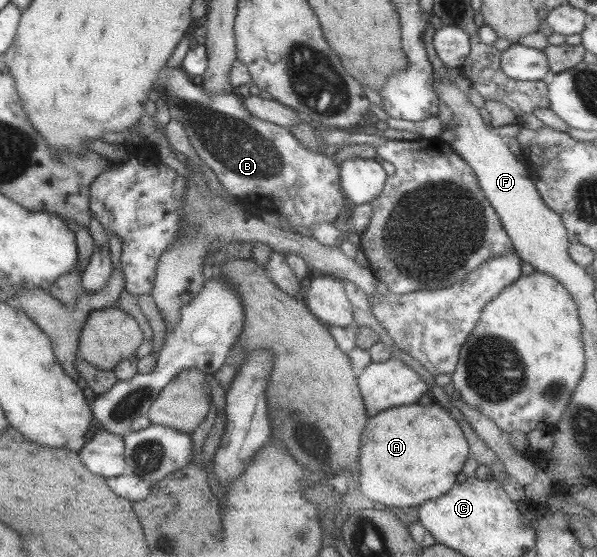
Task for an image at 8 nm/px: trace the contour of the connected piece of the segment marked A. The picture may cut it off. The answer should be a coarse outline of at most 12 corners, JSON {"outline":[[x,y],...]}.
{"outline":[[425,400],[361,433],[359,491],[386,507],[449,491],[467,441]]}

